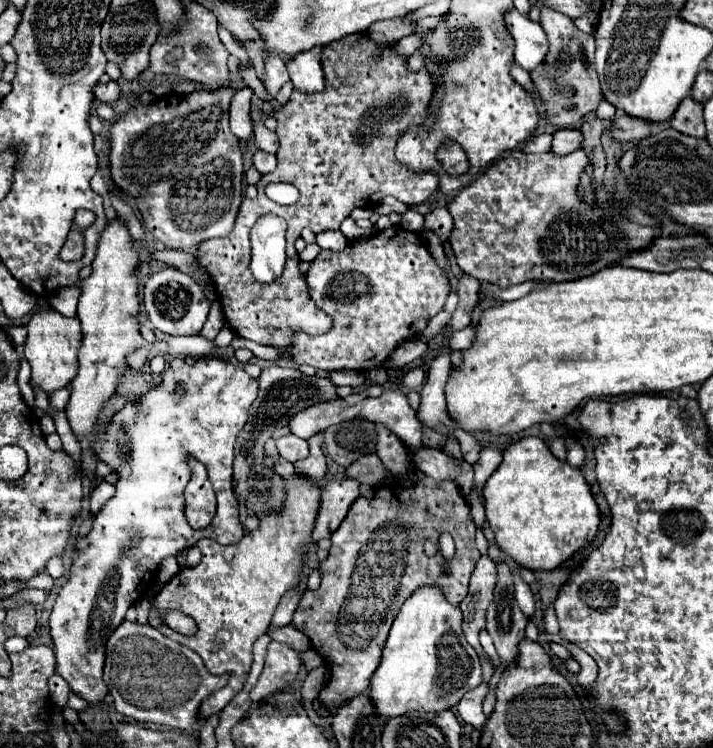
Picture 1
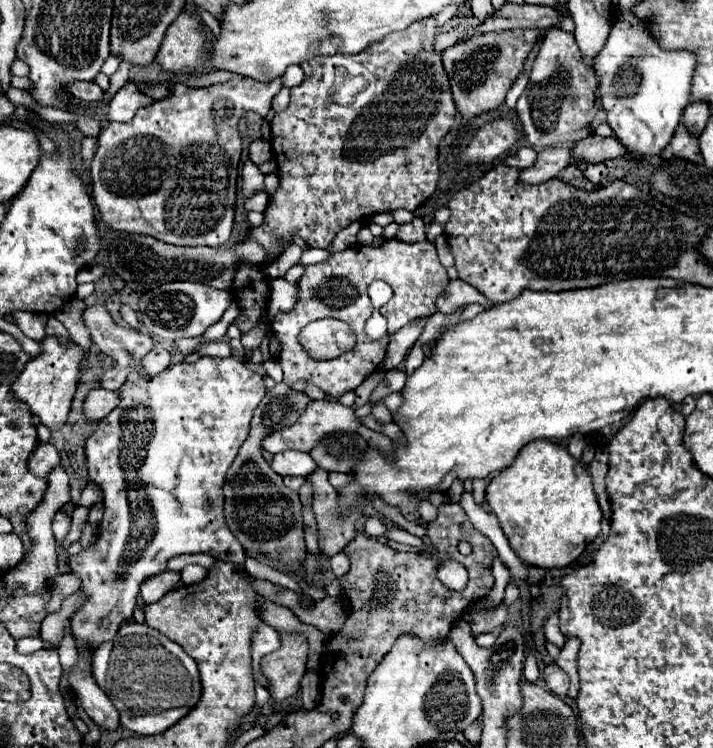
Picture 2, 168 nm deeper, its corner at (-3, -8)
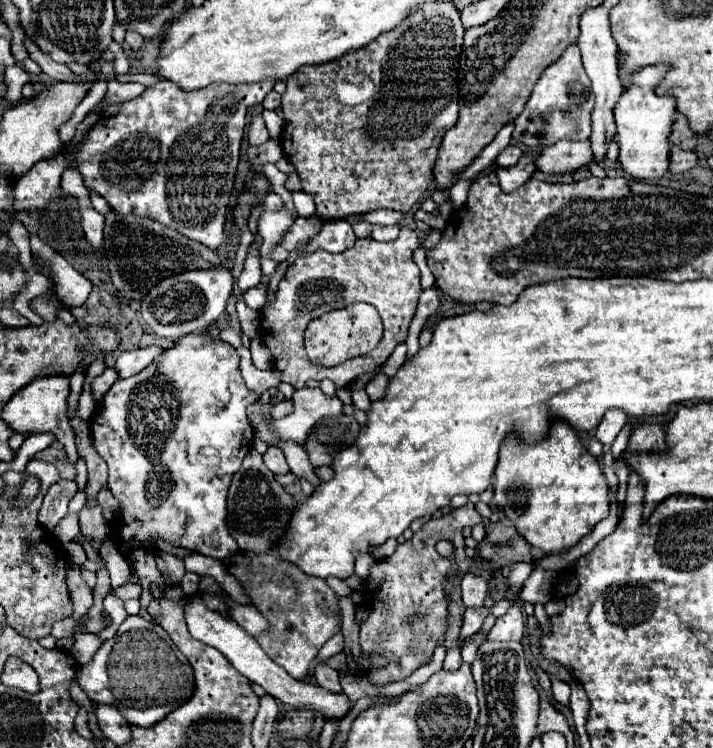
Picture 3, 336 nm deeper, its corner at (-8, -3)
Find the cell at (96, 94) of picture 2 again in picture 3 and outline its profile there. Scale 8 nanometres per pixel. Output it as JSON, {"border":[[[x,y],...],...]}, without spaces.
{"border":[[[29,38],[25,40],[25,48],[27,48],[27,52],[29,52],[29,58],[35,60],[35,62],[41,66],[41,70],[43,70],[51,80],[57,80],[57,82],[75,82],[75,74],[73,74],[67,66],[53,62],[53,60],[51,60],[45,52],[41,52]]]}

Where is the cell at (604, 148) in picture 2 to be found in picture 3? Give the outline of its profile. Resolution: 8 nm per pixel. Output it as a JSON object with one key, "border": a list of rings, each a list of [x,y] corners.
{"border":[[[561,140],[541,150],[537,168],[541,172],[573,172],[593,162],[591,140]]]}

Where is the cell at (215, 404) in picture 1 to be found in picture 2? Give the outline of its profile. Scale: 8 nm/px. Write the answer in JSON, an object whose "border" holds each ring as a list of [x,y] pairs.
{"border":[[[230,355],[226,359],[200,357],[196,363],[180,361],[150,379],[130,373],[124,387],[116,393],[120,395],[118,407],[102,419],[96,431],[86,439],[88,473],[104,493],[100,537],[92,547],[70,557],[70,569],[80,575],[82,591],[88,593],[88,601],[72,617],[70,631],[78,641],[90,641],[88,655],[80,659],[70,673],[70,687],[76,691],[88,717],[104,731],[116,731],[120,719],[116,707],[112,707],[104,691],[100,691],[92,679],[90,653],[100,643],[112,641],[126,617],[132,617],[136,595],[140,593],[144,579],[162,573],[166,561],[182,553],[210,553],[218,561],[228,561],[238,569],[244,569],[244,549],[224,525],[222,485],[228,467],[248,437],[252,413],[262,401],[266,389],[262,375],[250,371],[238,357]]]}

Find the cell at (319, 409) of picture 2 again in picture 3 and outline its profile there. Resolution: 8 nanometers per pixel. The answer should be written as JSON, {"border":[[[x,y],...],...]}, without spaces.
{"border":[[[301,388],[301,390],[297,390],[297,392],[293,394],[293,402],[295,402],[295,410],[293,410],[289,416],[281,418],[281,420],[271,420],[269,424],[267,424],[267,422],[261,422],[261,424],[255,428],[255,436],[257,436],[259,440],[267,442],[269,446],[273,446],[273,444],[277,444],[277,442],[289,442],[289,440],[303,446],[303,442],[307,442],[307,438],[309,438],[311,428],[313,428],[321,418],[333,418],[333,416],[341,416],[341,414],[343,414],[343,402],[341,402],[337,396],[333,396],[333,398],[325,396],[325,394],[321,392],[321,388]]]}

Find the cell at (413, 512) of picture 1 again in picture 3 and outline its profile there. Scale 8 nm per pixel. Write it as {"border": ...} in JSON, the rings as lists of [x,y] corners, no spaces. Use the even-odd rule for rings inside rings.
{"border":[[[469,502],[467,506],[455,508],[441,518],[431,518],[421,530],[413,534],[411,540],[397,546],[393,556],[383,558],[371,566],[371,574],[365,578],[367,604],[371,612],[369,618],[361,624],[361,654],[369,662],[373,654],[387,660],[387,664],[381,668],[373,666],[371,662],[371,668],[365,672],[367,680],[373,686],[385,686],[389,682],[405,680],[419,666],[429,664],[433,650],[445,642],[451,602],[445,594],[445,578],[449,578],[451,570],[459,572],[461,576],[471,570],[475,576],[481,576],[487,582],[495,578],[493,570],[485,566],[485,560],[469,558],[465,554],[463,528],[475,524],[481,524],[481,516]],[[439,540],[451,540],[455,544],[455,566],[449,566],[449,558],[441,558],[437,554],[435,544]]]}

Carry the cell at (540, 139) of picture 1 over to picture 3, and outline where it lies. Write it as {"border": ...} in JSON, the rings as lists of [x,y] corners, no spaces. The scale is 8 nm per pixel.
{"border":[[[509,144],[499,156],[497,156],[497,164],[501,166],[501,168],[509,168],[509,166],[515,166],[517,162],[519,162],[519,158],[521,158],[521,148],[519,146],[515,146],[515,144]]]}

